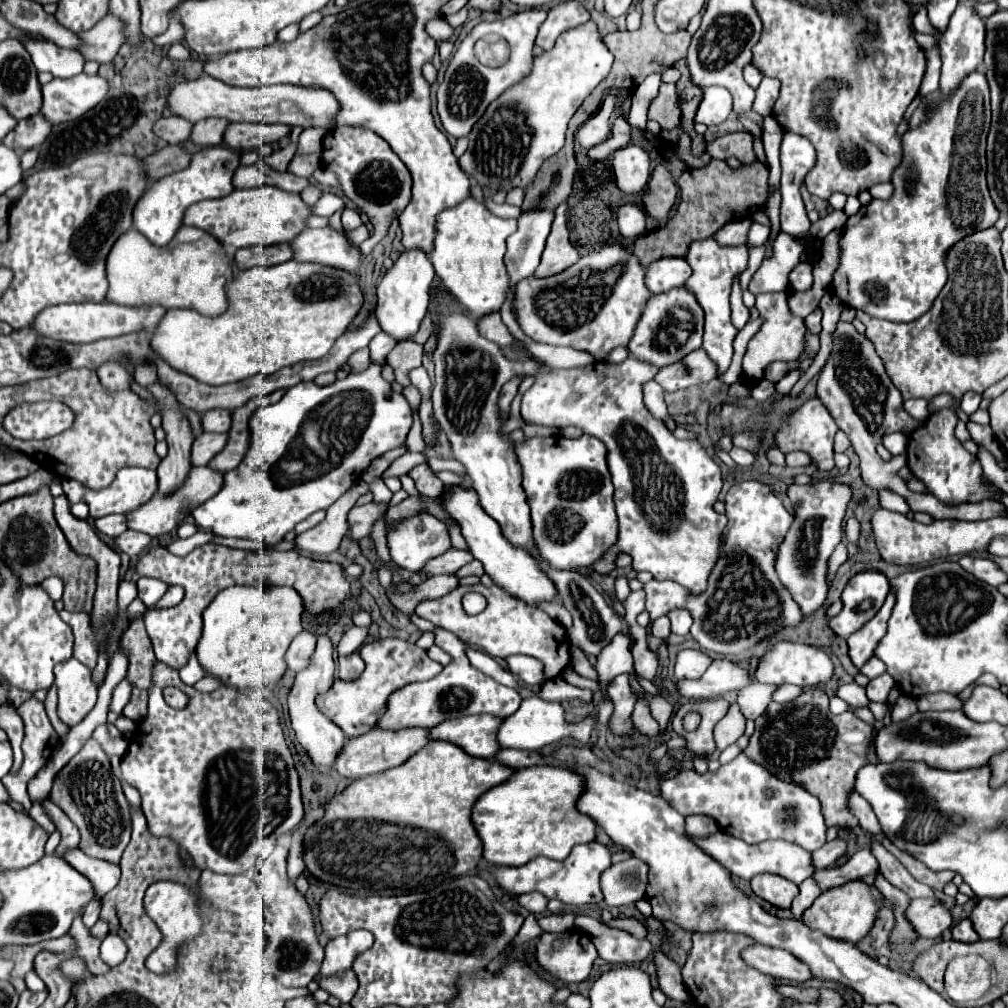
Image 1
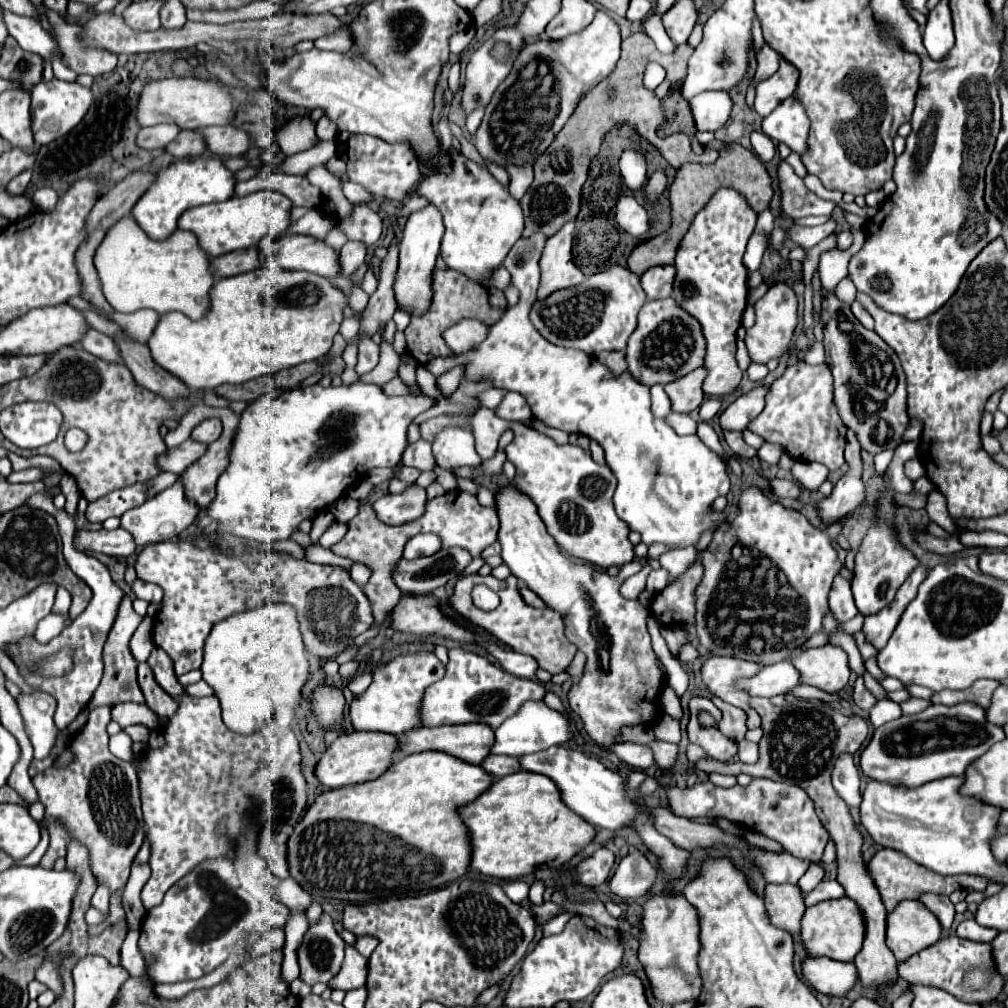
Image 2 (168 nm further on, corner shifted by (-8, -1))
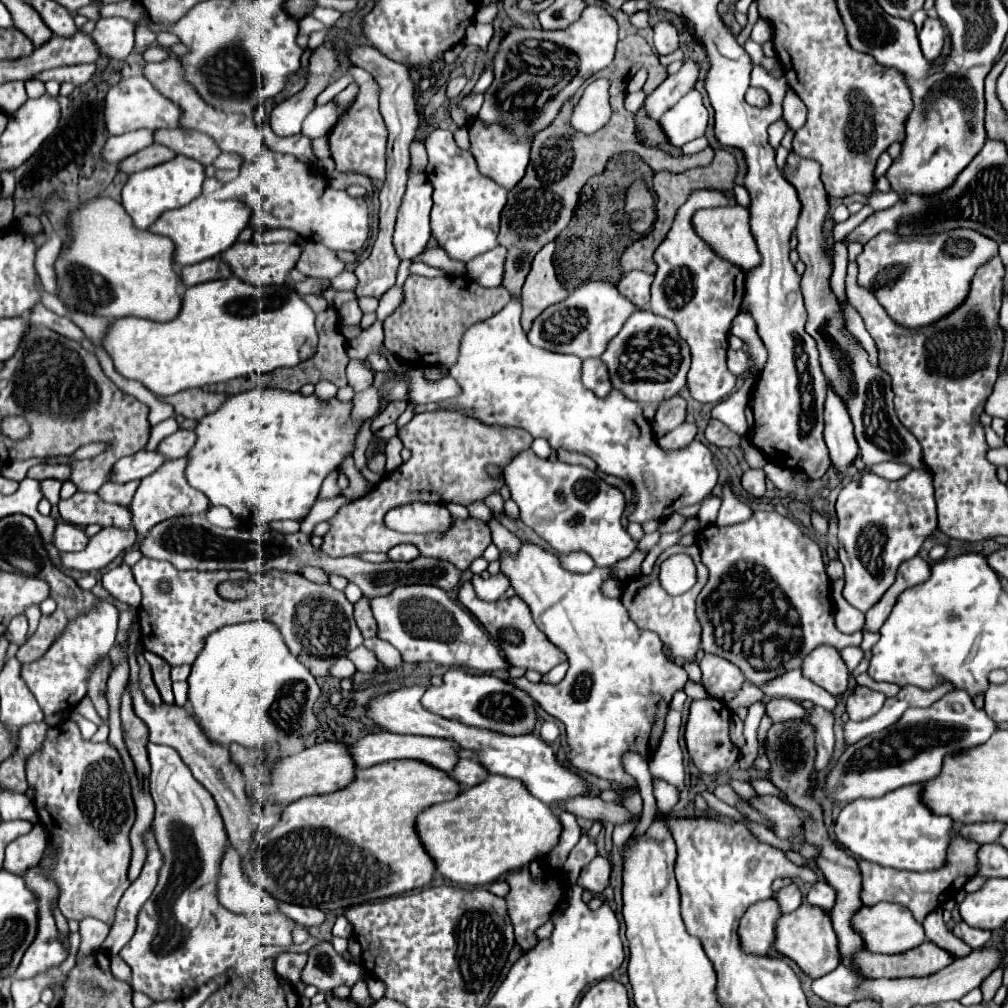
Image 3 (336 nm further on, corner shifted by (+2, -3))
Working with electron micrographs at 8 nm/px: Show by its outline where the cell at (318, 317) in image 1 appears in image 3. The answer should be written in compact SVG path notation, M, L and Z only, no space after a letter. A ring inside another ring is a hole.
M236 276L188 288L182 296L180 314L172 322L152 322L128 316L112 320L104 332L104 350L114 360L116 372L128 380L144 384L158 396L172 396L186 388L202 388L206 384L218 384L254 372L272 372L276 368L296 366L316 352L316 344L318 334L314 328L314 312L308 304L304 304L300 294L286 284L254 288Z

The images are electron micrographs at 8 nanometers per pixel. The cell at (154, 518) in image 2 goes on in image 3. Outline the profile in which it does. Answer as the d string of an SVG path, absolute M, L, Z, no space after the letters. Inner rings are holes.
M102 528L96 536L90 538L88 546L80 552L62 552L60 560L62 566L68 570L90 572L106 568L116 556L130 550L136 542L136 532L130 528L122 532L118 528Z

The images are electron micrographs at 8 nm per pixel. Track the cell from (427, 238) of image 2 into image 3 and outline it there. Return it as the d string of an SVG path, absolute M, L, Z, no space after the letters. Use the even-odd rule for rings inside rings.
M408 168L406 192L396 214L394 246L402 260L418 256L430 240L430 210L432 184L426 172L412 172Z

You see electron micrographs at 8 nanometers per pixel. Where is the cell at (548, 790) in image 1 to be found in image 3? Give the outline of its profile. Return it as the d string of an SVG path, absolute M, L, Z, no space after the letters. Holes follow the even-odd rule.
M494 774L484 782L462 790L454 800L434 804L420 812L416 818L416 832L428 856L432 856L438 874L457 885L483 886L506 876L508 872L528 866L540 854L548 854L556 846L562 826L558 816L546 804L536 800L524 784L520 784L520 780Z

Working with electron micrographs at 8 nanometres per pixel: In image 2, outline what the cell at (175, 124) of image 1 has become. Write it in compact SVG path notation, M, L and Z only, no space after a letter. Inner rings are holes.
M158 124L150 128L142 128L138 132L138 146L152 150L152 148L166 148L176 136L180 134L180 128L176 124Z

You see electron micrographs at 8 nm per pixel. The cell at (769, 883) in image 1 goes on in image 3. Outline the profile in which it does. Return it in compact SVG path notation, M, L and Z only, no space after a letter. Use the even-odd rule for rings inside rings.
M760 900L752 904L746 914L740 920L738 936L740 936L740 948L746 954L764 956L774 942L774 924L780 918L780 908L776 908L776 900Z

